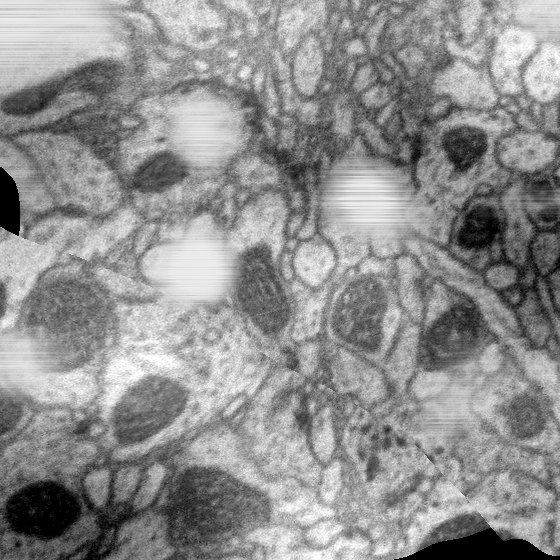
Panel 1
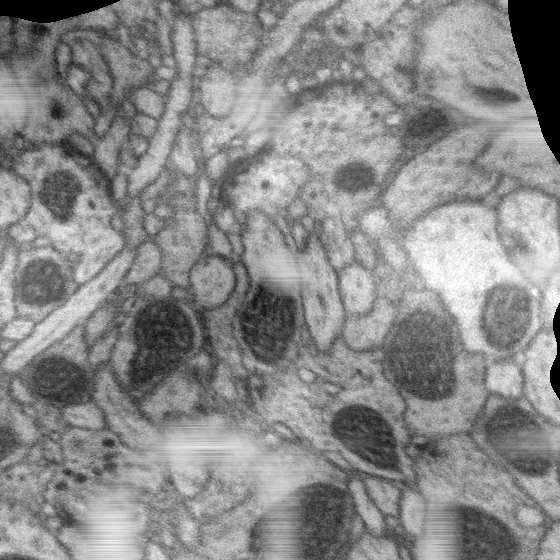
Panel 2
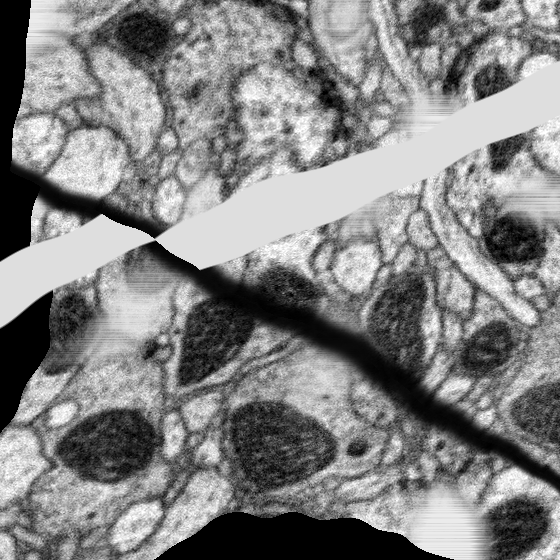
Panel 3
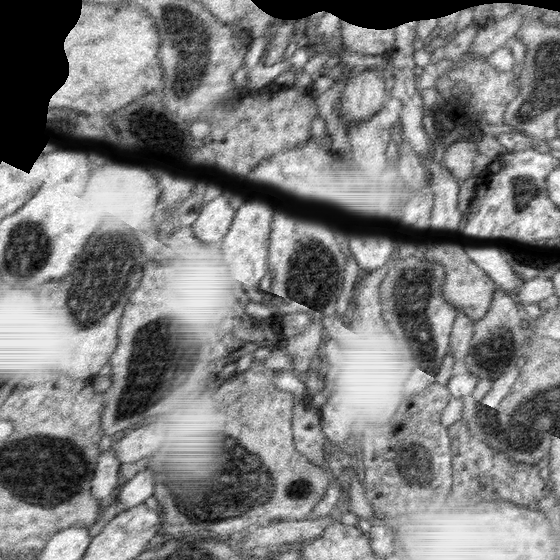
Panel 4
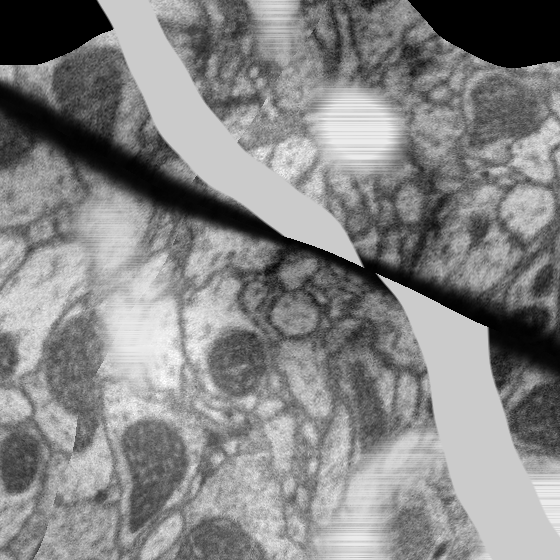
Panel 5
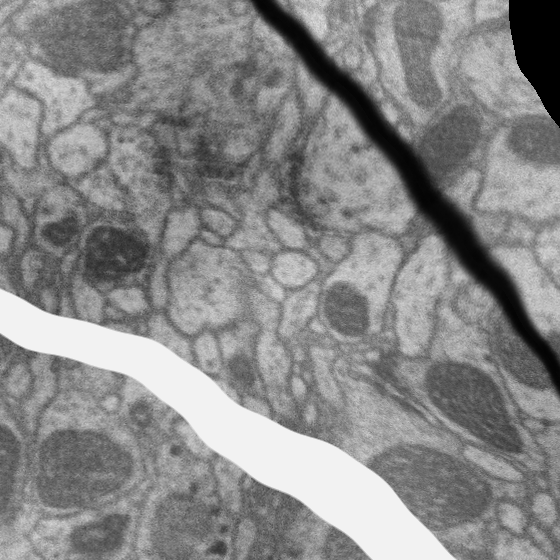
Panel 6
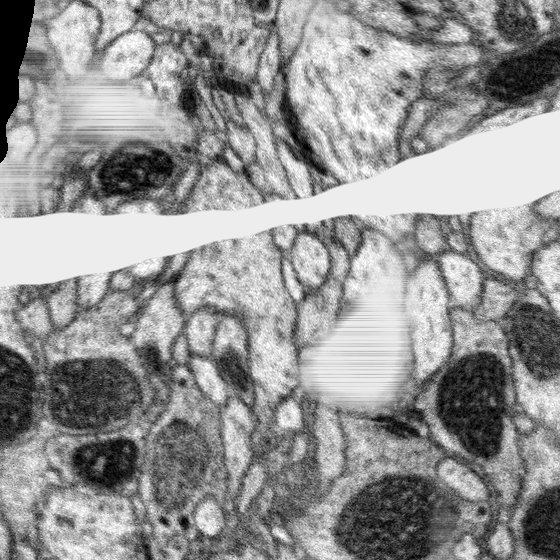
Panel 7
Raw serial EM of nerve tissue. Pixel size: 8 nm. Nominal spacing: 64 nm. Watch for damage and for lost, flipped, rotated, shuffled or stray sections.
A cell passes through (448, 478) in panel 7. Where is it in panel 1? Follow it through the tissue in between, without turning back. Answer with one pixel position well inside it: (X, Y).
(125, 482)

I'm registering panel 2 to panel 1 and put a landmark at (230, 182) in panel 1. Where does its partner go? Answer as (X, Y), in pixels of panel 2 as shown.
(290, 194)

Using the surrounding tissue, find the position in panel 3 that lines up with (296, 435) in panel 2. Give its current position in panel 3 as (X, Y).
(292, 343)

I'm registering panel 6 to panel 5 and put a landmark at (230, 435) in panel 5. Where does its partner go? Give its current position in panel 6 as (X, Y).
(368, 367)

